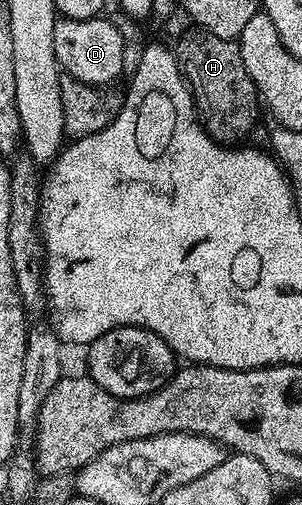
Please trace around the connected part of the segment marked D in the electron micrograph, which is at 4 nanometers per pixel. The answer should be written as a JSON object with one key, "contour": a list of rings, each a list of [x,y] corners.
{"contour":[[[105,16],[95,18],[61,18],[55,24],[55,56],[57,65],[68,77],[89,86],[105,88],[125,70],[125,38]]]}

